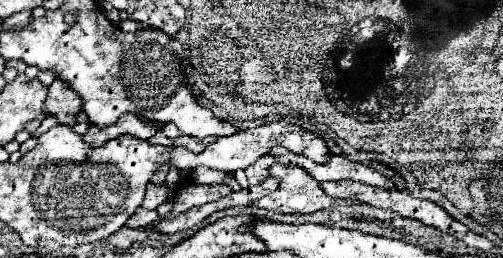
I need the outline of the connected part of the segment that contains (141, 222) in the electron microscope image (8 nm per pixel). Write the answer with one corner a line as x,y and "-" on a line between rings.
139,207
137,213
127,221
127,227
131,229
145,229
145,227
151,227
159,221
159,215
157,211
151,211
151,209
145,209
145,207

